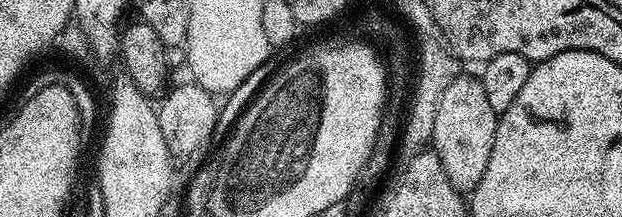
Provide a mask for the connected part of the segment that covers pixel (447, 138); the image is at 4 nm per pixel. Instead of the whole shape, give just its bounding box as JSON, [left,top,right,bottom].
[432,75,500,195]

